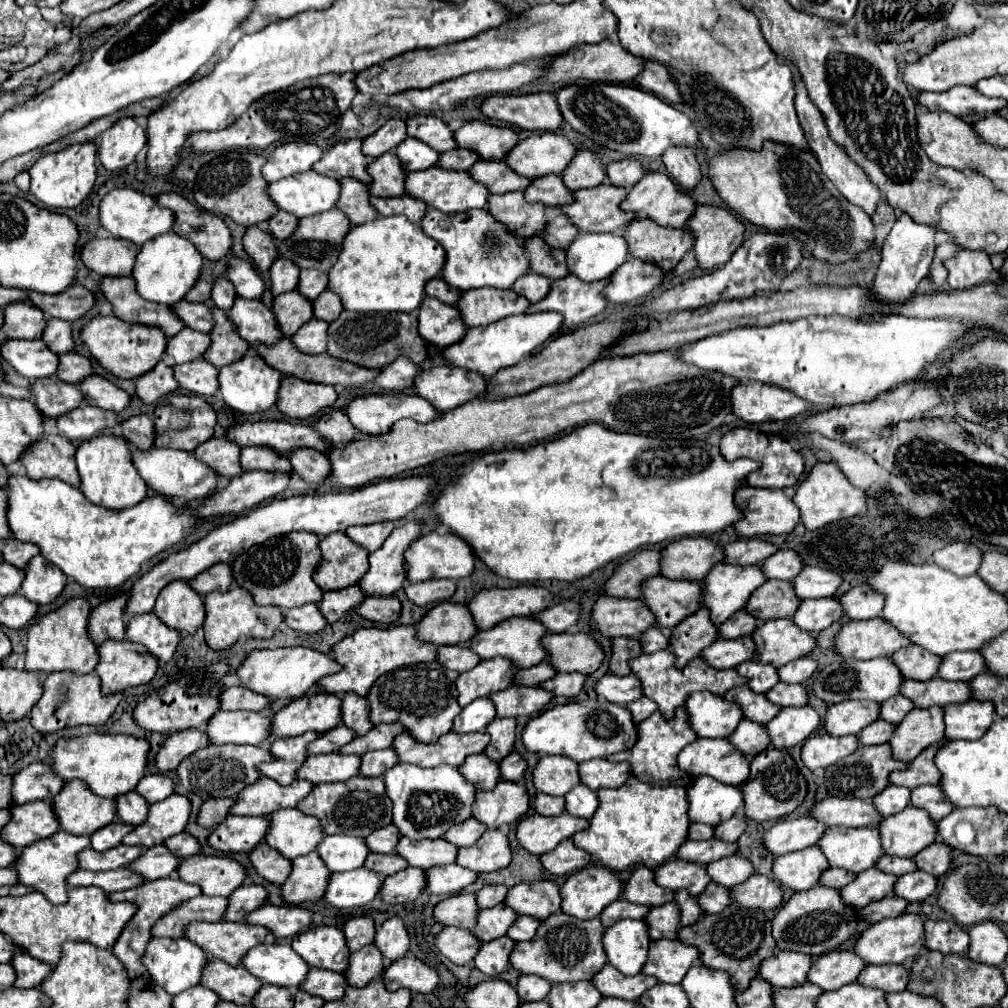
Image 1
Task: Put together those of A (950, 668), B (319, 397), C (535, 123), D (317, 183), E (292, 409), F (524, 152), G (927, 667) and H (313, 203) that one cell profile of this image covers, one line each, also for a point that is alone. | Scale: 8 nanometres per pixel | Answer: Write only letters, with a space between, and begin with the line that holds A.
A
B E
C
D H
F
G

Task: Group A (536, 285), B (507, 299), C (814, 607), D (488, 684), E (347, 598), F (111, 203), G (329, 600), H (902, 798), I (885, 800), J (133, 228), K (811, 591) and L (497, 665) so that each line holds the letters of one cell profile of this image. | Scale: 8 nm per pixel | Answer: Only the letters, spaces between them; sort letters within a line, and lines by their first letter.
A
B
C
D L
E G
F J
H I
K

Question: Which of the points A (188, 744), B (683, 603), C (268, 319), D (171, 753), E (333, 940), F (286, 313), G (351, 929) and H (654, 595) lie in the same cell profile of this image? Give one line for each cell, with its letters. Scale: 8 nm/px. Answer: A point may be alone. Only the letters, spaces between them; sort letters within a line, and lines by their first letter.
A D
B H
C
E
F
G

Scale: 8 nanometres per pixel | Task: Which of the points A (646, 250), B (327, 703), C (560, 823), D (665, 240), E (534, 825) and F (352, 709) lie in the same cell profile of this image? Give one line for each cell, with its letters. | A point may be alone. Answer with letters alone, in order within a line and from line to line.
A D
B
C E
F

